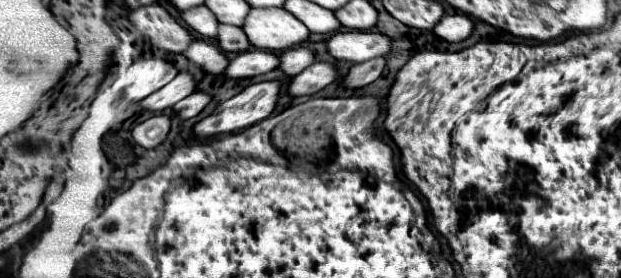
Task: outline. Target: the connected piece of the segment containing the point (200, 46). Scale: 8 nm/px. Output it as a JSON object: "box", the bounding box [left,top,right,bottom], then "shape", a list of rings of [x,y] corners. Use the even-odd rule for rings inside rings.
{"box":[182,41,228,75],"shape":[[[192,41],[192,47],[188,47],[188,51],[184,51],[182,55],[190,63],[198,65],[200,69],[212,75],[220,75],[228,65],[228,59],[224,57],[224,53],[208,41]]]}

